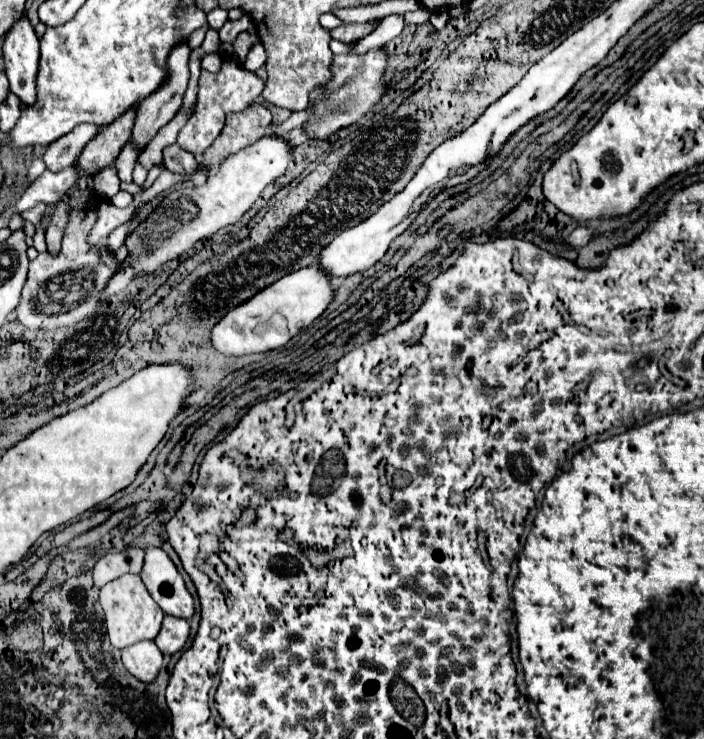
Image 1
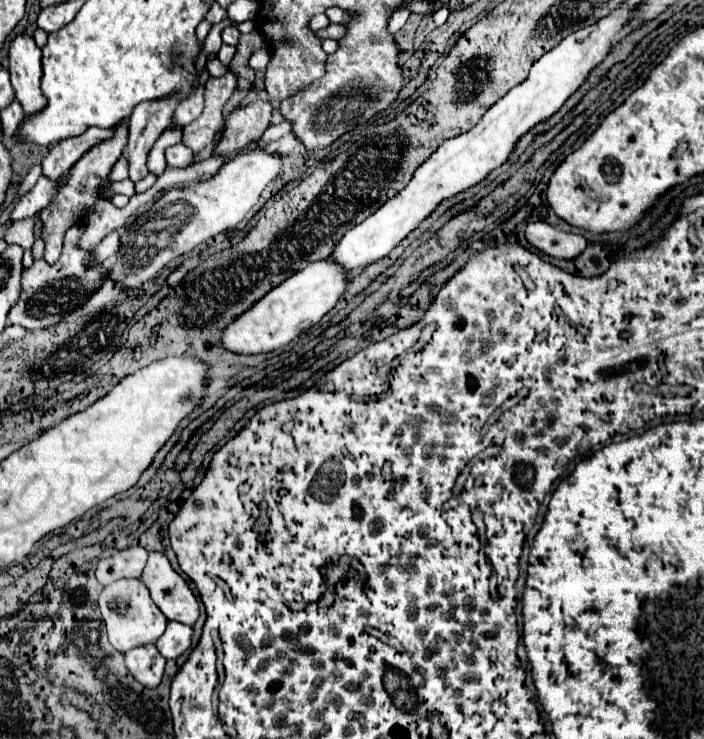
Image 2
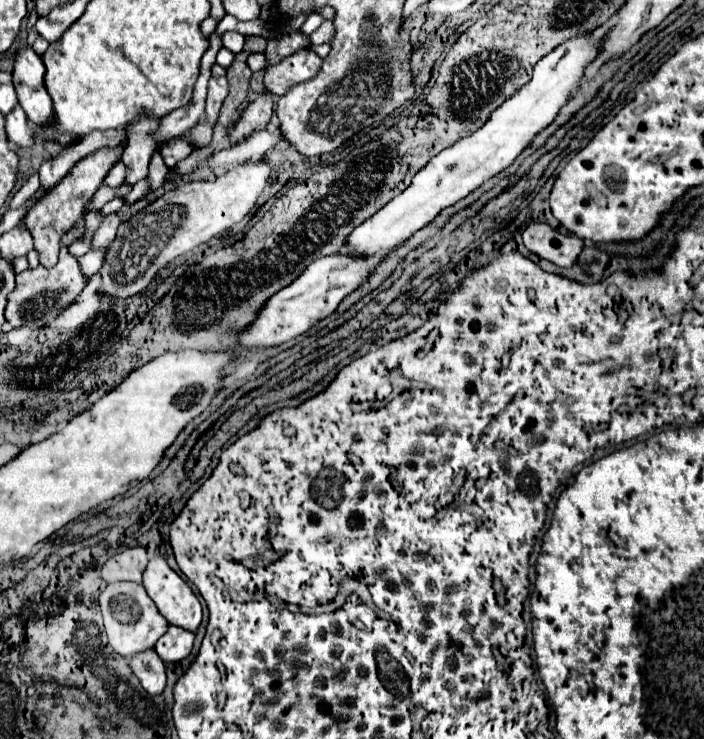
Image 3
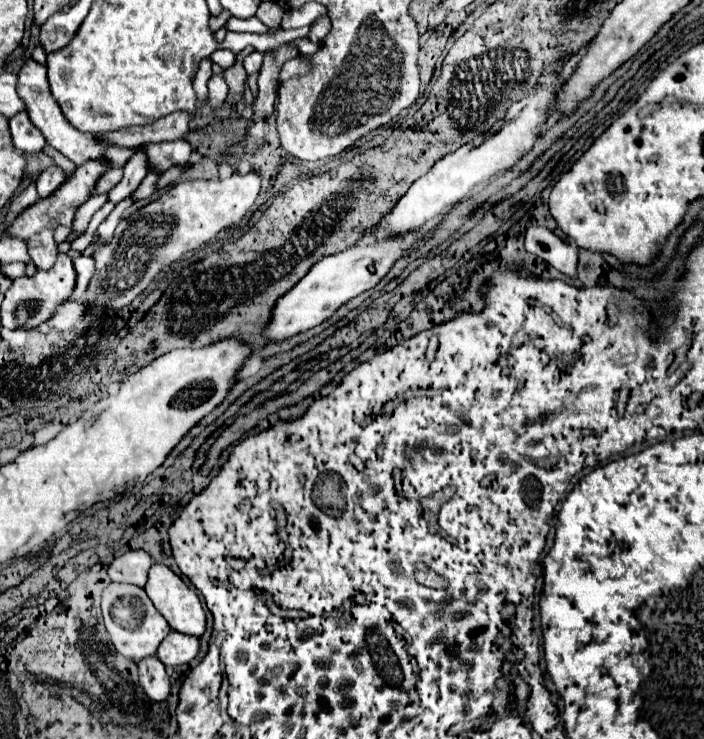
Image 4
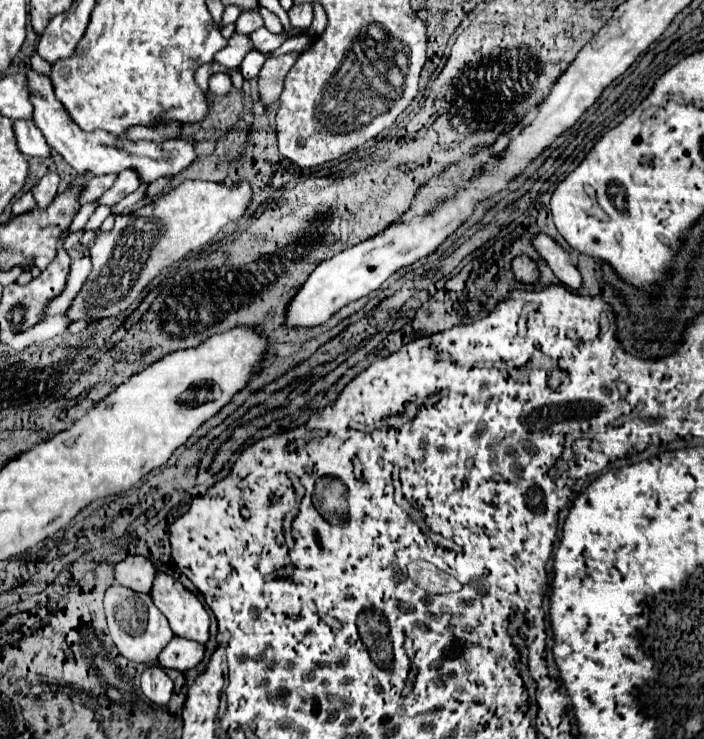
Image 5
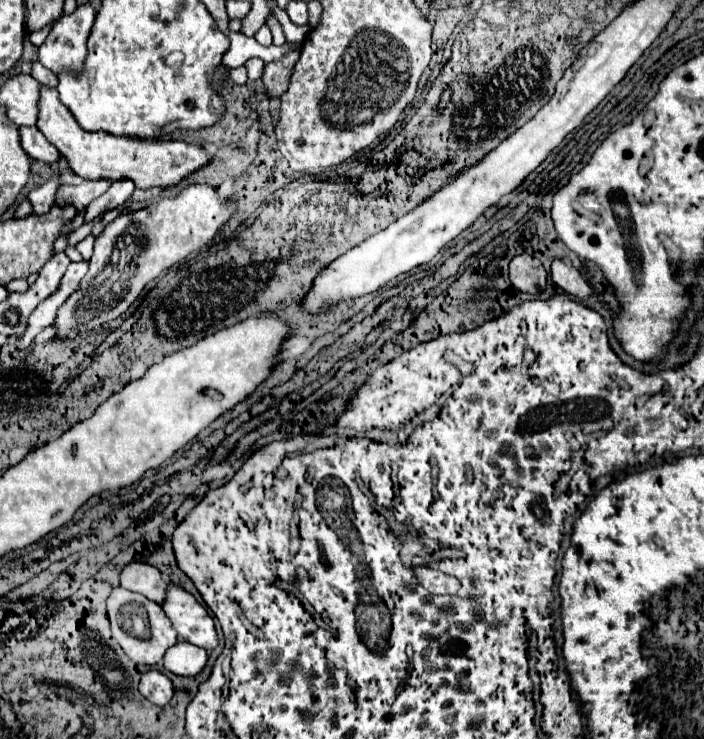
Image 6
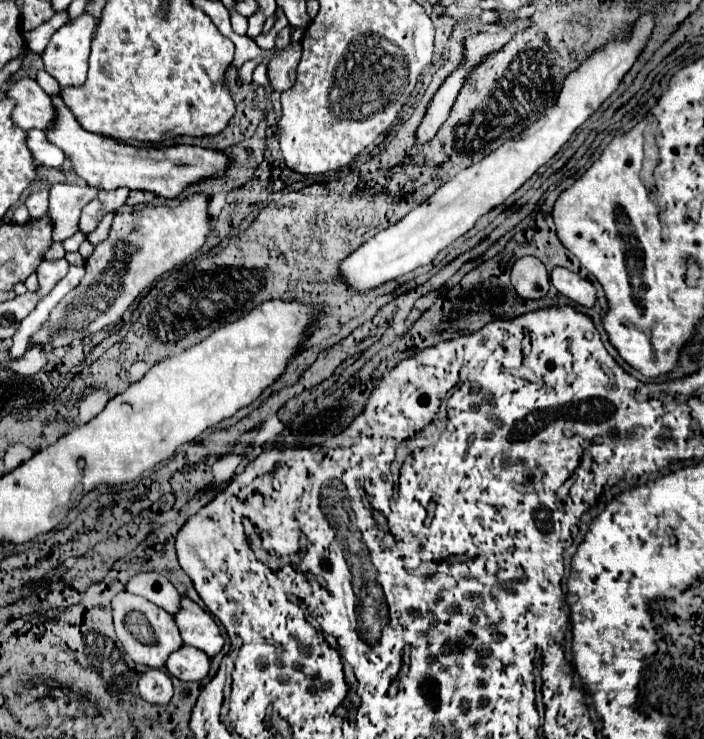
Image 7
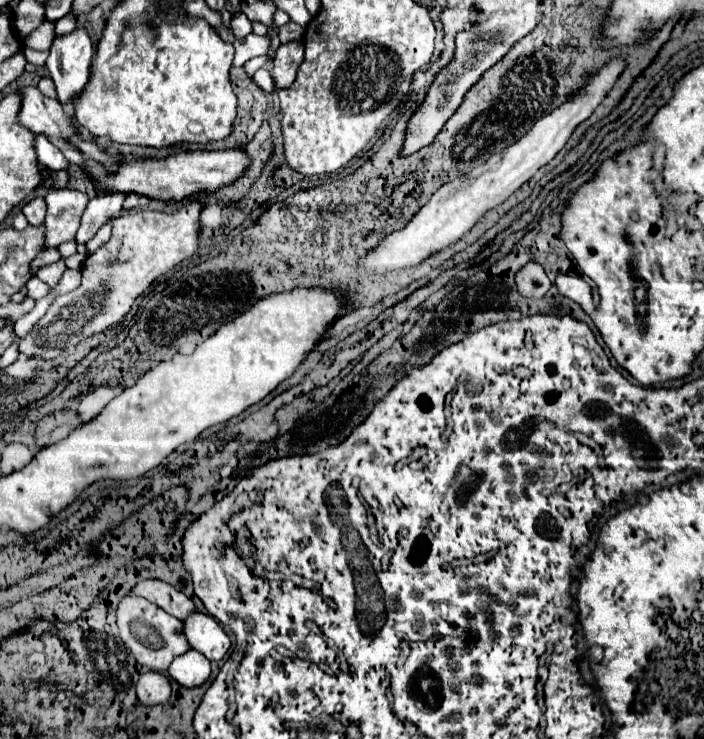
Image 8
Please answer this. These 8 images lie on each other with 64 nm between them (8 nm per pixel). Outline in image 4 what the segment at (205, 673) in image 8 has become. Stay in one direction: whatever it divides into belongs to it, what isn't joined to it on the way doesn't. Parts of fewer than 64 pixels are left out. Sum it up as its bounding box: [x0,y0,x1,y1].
[158,630,198,666]

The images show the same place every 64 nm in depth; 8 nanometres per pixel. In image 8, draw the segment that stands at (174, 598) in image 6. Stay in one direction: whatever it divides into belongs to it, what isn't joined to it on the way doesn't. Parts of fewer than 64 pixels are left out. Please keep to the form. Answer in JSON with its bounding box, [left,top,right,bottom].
[182,610,230,662]

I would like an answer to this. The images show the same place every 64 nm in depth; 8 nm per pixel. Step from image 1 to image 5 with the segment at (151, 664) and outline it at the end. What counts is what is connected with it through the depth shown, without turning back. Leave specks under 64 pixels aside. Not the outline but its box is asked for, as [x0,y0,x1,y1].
[142,666,172,704]

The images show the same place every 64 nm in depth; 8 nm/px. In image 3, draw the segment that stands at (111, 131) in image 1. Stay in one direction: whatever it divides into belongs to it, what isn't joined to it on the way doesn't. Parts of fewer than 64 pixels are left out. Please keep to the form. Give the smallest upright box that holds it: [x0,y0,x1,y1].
[24,144,122,268]

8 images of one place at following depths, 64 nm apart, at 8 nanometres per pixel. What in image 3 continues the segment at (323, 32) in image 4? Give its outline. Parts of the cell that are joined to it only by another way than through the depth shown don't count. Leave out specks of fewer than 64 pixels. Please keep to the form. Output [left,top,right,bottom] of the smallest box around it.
[310,20,334,44]

